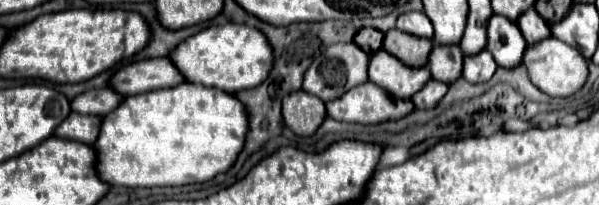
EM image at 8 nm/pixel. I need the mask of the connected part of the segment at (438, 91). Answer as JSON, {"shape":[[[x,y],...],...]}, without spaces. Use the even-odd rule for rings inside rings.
{"shape":[[[429,80],[427,86],[423,90],[419,90],[411,100],[419,110],[431,110],[441,102],[441,98],[447,94],[447,90],[449,90],[447,84],[437,82],[437,80]]]}

